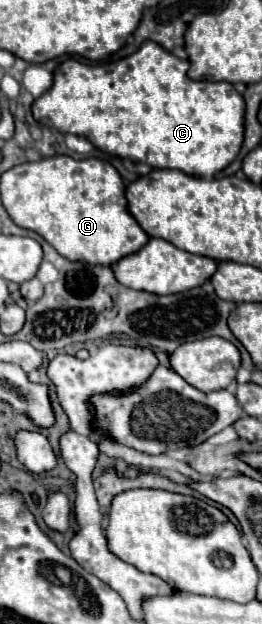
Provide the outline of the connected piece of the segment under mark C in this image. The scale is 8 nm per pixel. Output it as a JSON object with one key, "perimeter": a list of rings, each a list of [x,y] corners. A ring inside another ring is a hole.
{"perimeter":[[[150,40],[144,42],[140,46],[140,50],[136,50],[132,56],[122,58],[122,60],[112,62],[112,64],[82,64],[82,62],[78,62],[74,58],[68,58],[68,60],[64,60],[56,68],[54,84],[50,86],[50,90],[46,94],[42,94],[38,100],[34,100],[34,104],[32,104],[32,116],[38,122],[46,124],[48,128],[56,128],[62,134],[84,136],[88,142],[92,142],[98,150],[102,150],[106,154],[120,156],[120,158],[130,158],[130,160],[138,160],[138,162],[146,162],[152,168],[176,168],[176,170],[182,170],[182,172],[192,174],[192,176],[198,176],[198,178],[212,178],[214,174],[218,174],[220,170],[224,170],[238,156],[238,150],[240,150],[242,140],[244,140],[244,98],[228,82],[208,82],[208,80],[196,82],[196,80],[190,80],[186,76],[188,66],[190,66],[188,60],[176,58],[174,54],[170,54],[168,50],[164,50],[162,46],[158,46],[156,42],[150,42]]]}

